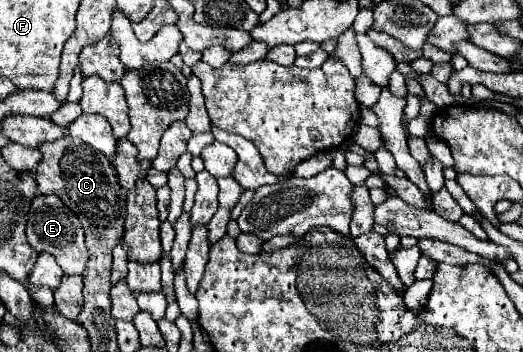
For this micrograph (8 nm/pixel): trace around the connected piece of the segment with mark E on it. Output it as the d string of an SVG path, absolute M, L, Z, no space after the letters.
M38 194L32 200L32 208L28 214L28 224L26 224L26 238L28 244L38 252L48 252L56 258L56 262L62 266L66 274L82 274L88 262L88 248L84 242L84 230L76 214L68 210L68 206L58 198L58 196L44 196Z

